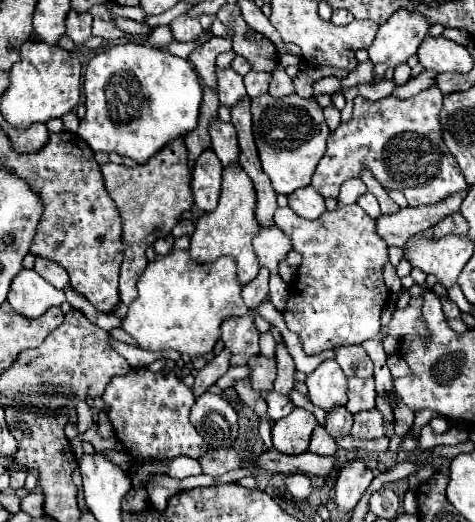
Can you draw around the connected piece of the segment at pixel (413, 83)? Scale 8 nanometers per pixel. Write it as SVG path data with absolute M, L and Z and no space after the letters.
M423 70L421 74L417 74L417 76L409 78L409 82L407 82L407 84L397 86L393 94L395 94L395 96L399 96L399 98L409 98L409 96L415 96L415 94L419 94L421 90L425 90L425 88L433 86L433 84L435 84L435 80L437 80L437 72L435 72L435 70Z

